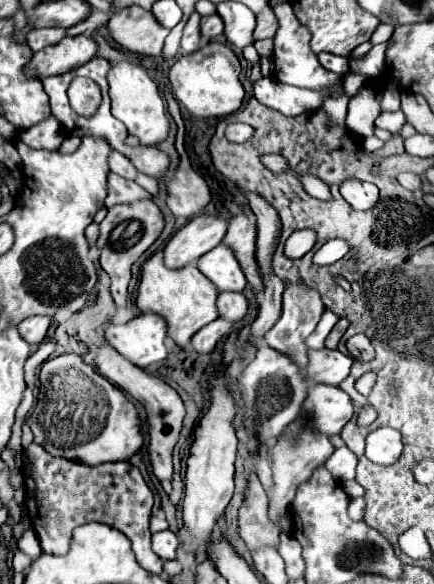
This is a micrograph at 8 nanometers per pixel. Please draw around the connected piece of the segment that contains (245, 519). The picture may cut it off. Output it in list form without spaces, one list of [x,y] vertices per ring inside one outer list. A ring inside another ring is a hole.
[[[249,472],[247,476],[245,498],[239,508],[239,536],[249,550],[265,544],[279,546],[279,530],[267,518],[267,496],[255,472]]]

